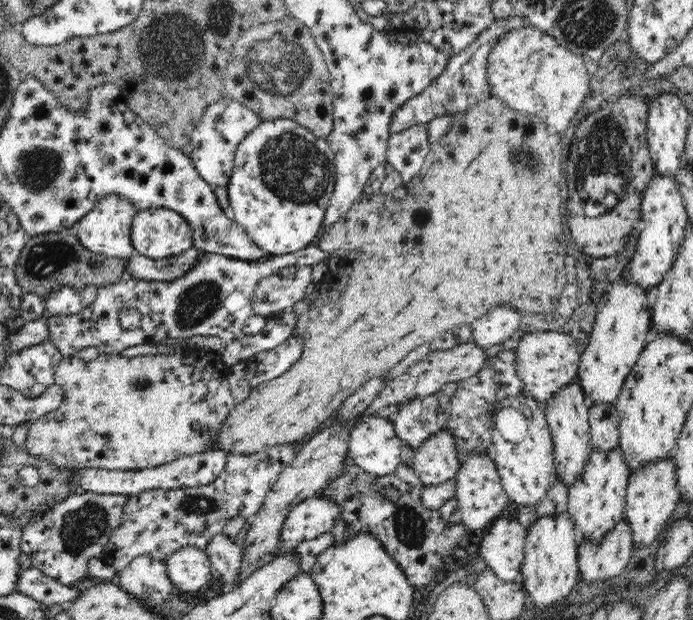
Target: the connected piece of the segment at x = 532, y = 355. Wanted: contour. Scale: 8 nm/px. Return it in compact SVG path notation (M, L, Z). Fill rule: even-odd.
M532 331L522 335L515 349L517 373L524 384L524 392L542 406L558 391L576 382L581 354L573 337L560 331Z

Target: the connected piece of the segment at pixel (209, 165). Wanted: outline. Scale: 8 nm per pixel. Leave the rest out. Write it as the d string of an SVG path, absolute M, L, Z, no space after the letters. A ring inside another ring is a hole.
M220 100L220 102L208 105L201 120L195 124L191 132L190 143L194 146L191 159L200 178L214 189L219 186L226 187L232 176L232 162L237 146L261 122L262 118L259 114L237 100Z

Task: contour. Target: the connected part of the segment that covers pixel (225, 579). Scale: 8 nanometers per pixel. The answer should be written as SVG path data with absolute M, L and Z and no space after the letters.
M216 534L206 545L205 553L209 556L213 582L226 585L227 590L235 589L240 584L243 550L226 534Z

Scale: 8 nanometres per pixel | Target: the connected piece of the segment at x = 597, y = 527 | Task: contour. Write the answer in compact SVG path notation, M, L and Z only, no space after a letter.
M620 447L611 451L593 449L585 471L568 487L567 513L578 531L579 540L601 543L603 538L624 519L625 496L630 469L624 463Z

